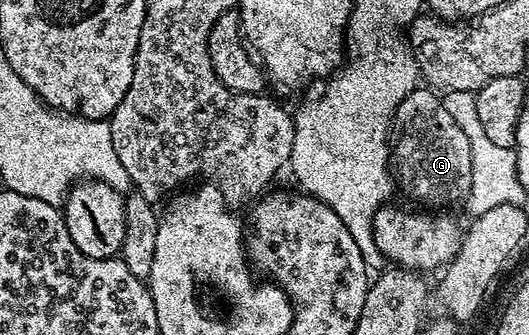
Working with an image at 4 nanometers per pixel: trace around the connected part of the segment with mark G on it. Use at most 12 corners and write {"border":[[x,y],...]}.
{"border":[[435,89],[392,117],[395,185],[436,212],[467,203],[470,140]]}

